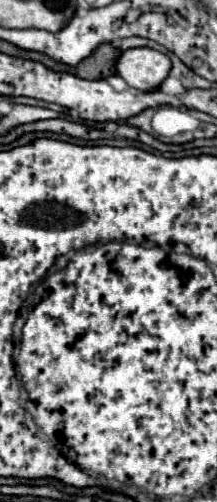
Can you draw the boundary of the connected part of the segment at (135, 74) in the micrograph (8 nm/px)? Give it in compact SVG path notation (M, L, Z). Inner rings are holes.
M127 49L117 61L117 75L121 75L129 87L139 91L155 91L171 71L171 59L155 49Z

